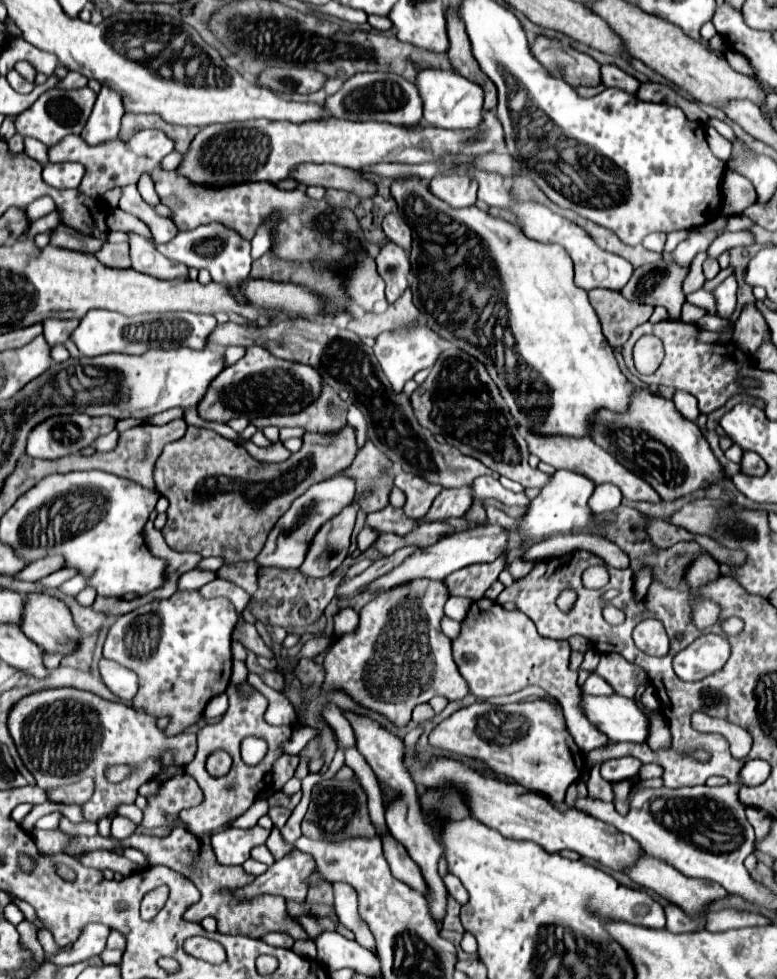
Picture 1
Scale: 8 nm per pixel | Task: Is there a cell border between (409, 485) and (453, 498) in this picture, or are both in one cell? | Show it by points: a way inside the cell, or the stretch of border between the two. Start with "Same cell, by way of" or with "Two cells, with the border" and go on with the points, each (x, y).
Two cells, with the border (422, 521), (422, 519), (428, 514), (428, 511), (431, 509), (432, 503), (435, 501), (435, 498), (439, 495), (439, 492), (441, 492), (442, 489)

